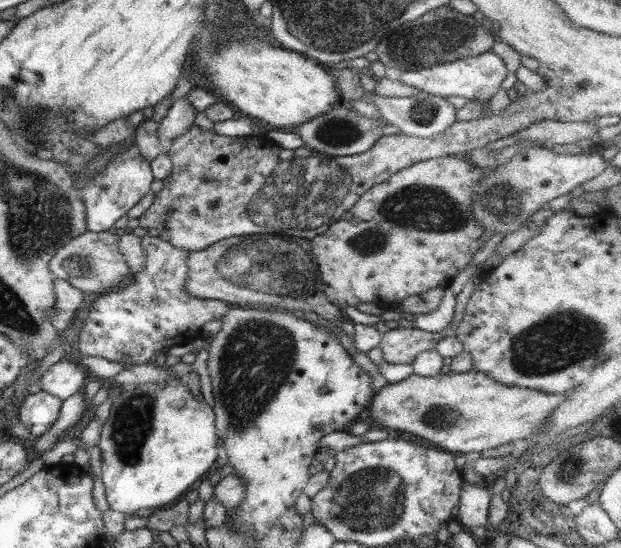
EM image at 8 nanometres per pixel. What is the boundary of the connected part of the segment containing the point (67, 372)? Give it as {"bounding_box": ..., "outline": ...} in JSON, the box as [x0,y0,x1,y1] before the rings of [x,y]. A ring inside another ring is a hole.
{"bounding_box":[39,359,85,401],"outline":[[[62,359],[57,364],[51,365],[40,377],[39,382],[41,391],[58,396],[64,401],[69,395],[79,391],[85,377],[85,366]]]}

